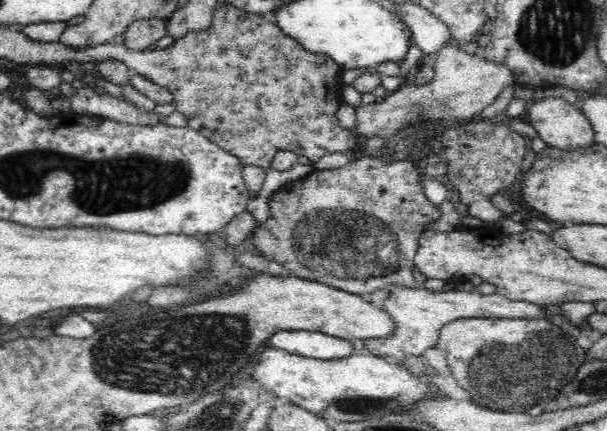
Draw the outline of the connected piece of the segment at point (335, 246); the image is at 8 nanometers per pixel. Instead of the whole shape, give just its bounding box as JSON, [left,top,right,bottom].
[249,154,441,295]

